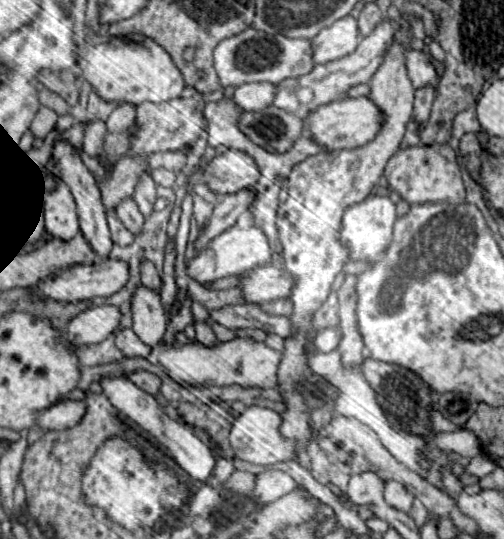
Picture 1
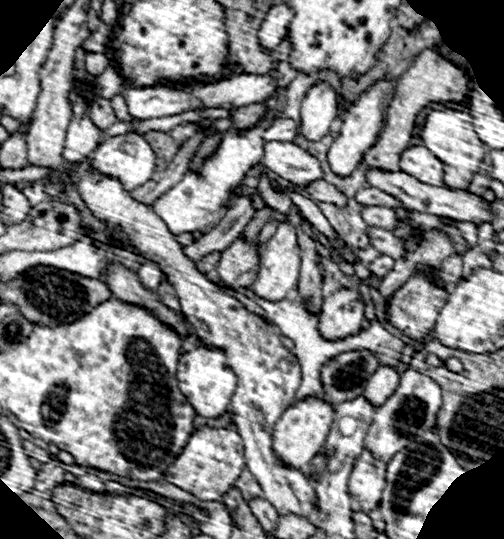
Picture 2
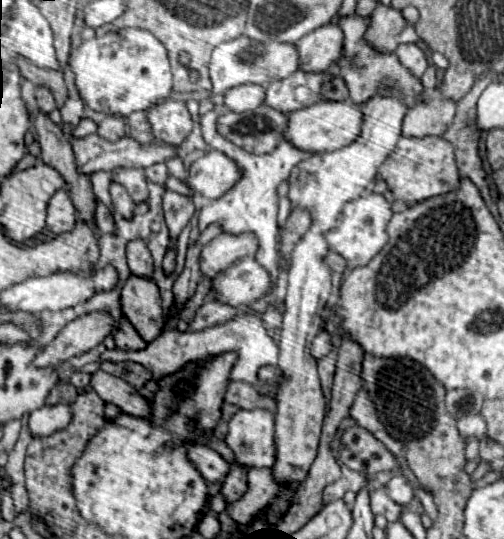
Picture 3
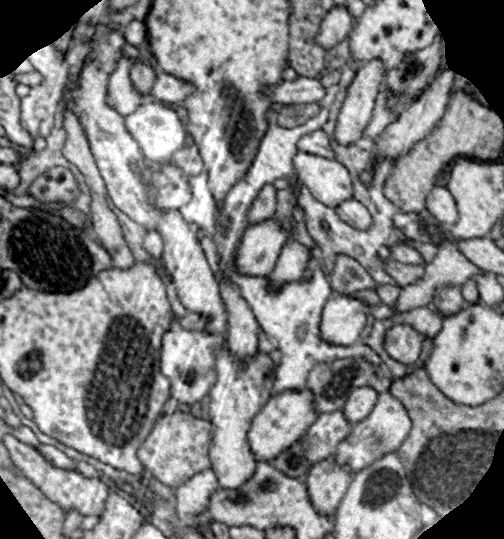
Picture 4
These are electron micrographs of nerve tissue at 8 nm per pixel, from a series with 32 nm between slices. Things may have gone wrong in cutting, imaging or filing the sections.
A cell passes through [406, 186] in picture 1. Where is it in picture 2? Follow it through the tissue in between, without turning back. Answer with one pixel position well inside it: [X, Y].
[210, 460]

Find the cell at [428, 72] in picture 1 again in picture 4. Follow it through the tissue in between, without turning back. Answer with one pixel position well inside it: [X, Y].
[245, 535]

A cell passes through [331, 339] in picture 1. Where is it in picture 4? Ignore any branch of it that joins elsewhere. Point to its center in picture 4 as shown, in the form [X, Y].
[152, 243]

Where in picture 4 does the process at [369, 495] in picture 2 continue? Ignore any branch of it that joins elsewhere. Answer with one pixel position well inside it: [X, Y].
[327, 482]

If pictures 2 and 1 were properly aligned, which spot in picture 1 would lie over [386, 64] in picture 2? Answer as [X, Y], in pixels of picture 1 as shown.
[9, 307]

